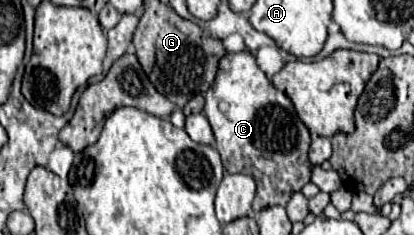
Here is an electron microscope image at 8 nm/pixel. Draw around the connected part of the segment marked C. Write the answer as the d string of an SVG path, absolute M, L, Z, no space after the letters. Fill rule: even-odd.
M249 50L221 58L215 82L205 92L203 114L213 128L217 152L221 154L225 170L249 174L257 180L257 194L253 200L255 212L275 204L285 206L291 194L299 192L309 182L309 130L295 114L293 102L271 84Z

